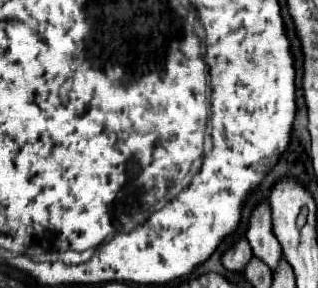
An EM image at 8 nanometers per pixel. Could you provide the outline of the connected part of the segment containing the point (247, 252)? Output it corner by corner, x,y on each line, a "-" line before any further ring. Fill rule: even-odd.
241,238
231,250
227,250
223,254
223,266
229,270
229,272
243,272
247,262
251,260
251,246
245,238

